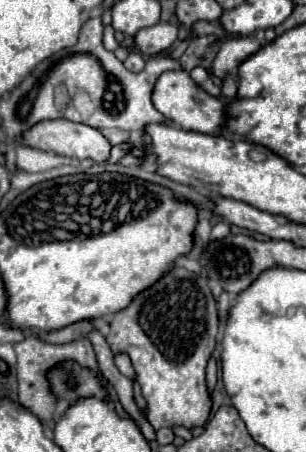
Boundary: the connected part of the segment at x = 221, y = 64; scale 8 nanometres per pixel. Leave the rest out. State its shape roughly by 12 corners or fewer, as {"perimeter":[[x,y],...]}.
{"perimeter":[[253,38],[225,40],[209,70],[223,78],[261,46]]}

